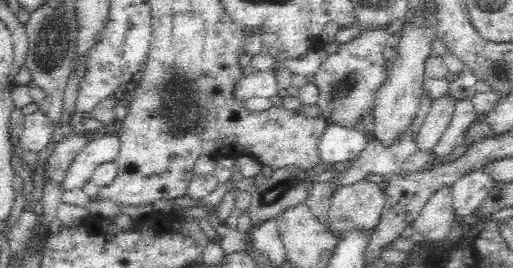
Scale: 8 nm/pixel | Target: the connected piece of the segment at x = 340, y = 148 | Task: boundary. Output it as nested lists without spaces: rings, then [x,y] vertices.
[[[331,124],[323,134],[319,152],[325,164],[346,163],[356,159],[369,147],[371,141],[371,136],[360,129]]]

